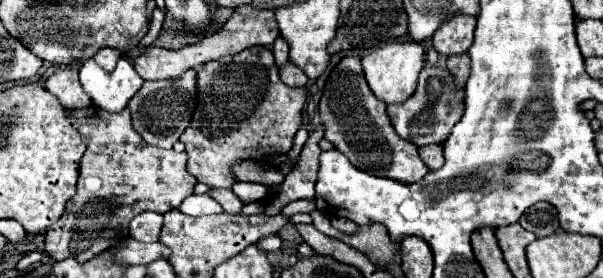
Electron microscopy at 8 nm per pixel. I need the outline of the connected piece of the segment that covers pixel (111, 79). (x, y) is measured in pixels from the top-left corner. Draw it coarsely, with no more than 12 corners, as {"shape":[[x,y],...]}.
{"shape":[[124,57],[112,73],[94,59],[80,83],[94,105],[118,113],[144,79]]}

